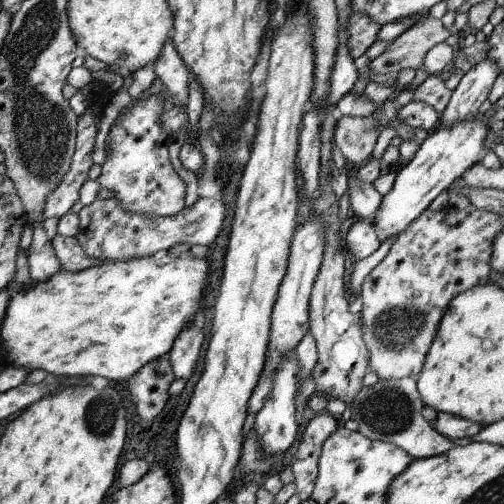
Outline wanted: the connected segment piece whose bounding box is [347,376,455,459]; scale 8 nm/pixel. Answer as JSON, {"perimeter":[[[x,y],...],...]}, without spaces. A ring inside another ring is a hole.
{"perimeter":[[[411,376],[398,380],[379,380],[373,386],[362,387],[347,412],[358,422],[358,431],[364,436],[398,445],[413,459],[438,456],[455,446],[453,441],[442,436],[422,417],[425,404],[417,389],[417,378]]]}

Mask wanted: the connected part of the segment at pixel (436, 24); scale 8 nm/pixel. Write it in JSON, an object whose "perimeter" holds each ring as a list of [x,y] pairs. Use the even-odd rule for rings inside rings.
{"perimeter":[[[432,15],[408,27],[395,38],[380,56],[370,63],[374,74],[398,74],[404,68],[423,68],[426,53],[437,44],[444,43],[451,33]]]}

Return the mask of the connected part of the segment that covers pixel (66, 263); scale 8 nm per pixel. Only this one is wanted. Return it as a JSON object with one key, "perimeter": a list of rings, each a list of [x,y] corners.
{"perimeter":[[[56,233],[51,243],[61,268],[65,271],[78,272],[102,262],[84,252],[77,236],[63,237],[60,233]]]}

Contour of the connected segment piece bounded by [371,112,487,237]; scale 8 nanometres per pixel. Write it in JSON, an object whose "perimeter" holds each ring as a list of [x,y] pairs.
{"perimeter":[[[483,112],[451,127],[436,127],[418,147],[412,160],[398,172],[390,192],[382,197],[375,219],[371,221],[376,230],[384,230],[388,237],[404,232],[440,193],[447,191],[456,180],[461,179],[465,170],[482,160],[486,135]]]}

